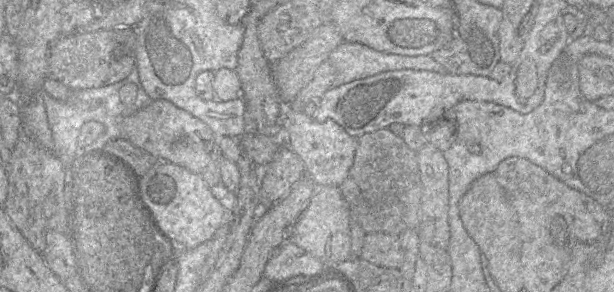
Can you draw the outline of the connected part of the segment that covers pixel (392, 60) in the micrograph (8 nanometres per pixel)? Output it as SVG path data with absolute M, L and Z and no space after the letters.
M343 42L337 47L337 52L331 53L331 56L335 56L335 58L332 58L329 62L331 62L337 70L333 87L394 70L426 70L439 74L448 73L446 68L435 61L431 55L402 56L398 54L388 54L357 42Z

